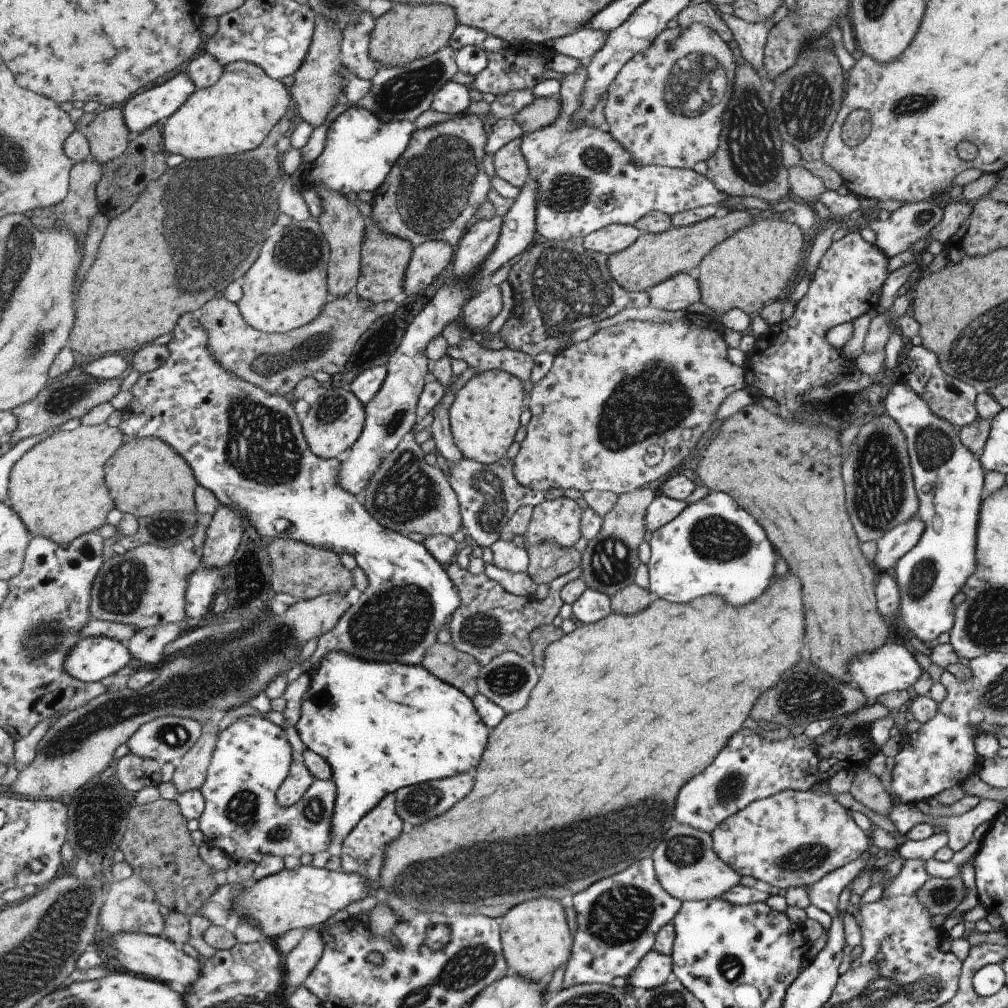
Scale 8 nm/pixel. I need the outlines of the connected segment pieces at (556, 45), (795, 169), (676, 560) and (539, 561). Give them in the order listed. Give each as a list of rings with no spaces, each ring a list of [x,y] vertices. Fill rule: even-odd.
[[[585,28],[573,35],[548,40],[541,46],[553,50],[554,54],[583,60],[583,58],[592,58],[593,54],[601,49],[607,35],[607,32]]]
[[[800,165],[791,166],[786,169],[787,185],[790,189],[790,196],[795,200],[804,199],[808,203],[817,200],[819,194],[823,194],[824,180],[817,175],[811,174]]]
[[[710,491],[705,498],[687,504],[675,518],[651,532],[648,544],[651,549],[646,564],[649,570],[648,588],[651,594],[657,594],[667,602],[689,602],[699,596],[715,594],[731,606],[743,606],[763,594],[775,580],[777,554],[773,546],[759,524],[720,491]]]
[[[541,542],[527,547],[529,576],[539,584],[552,585],[555,580],[582,566],[582,554],[577,548],[563,548],[555,542]]]

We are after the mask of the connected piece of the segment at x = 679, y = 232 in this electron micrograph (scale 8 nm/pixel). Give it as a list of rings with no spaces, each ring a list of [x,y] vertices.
[[[741,208],[727,209],[710,218],[700,222],[681,227],[671,227],[663,233],[641,233],[641,236],[628,249],[621,250],[617,254],[610,256],[607,261],[607,267],[610,268],[611,278],[615,280],[625,291],[643,292],[652,289],[655,285],[664,282],[667,278],[675,274],[688,274],[700,264],[700,261],[717,245],[735,234],[737,230],[743,230],[753,222],[753,217],[746,214]]]

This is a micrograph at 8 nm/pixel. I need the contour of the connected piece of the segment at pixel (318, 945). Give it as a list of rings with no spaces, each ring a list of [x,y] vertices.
[[[319,926],[307,929],[303,941],[285,958],[287,986],[283,986],[283,995],[287,999],[293,996],[311,976],[315,966],[321,962],[323,952],[325,952],[325,942]]]

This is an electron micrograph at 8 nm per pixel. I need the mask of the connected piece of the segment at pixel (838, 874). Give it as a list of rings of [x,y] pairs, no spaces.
[[[868,851],[863,852],[856,860],[845,864],[838,870],[823,876],[818,882],[807,886],[807,900],[809,904],[828,914],[828,918],[835,918],[837,912],[838,896],[845,887],[845,884],[855,878],[857,874],[866,868],[868,861],[875,858],[884,858],[883,855],[876,853],[872,855]]]

